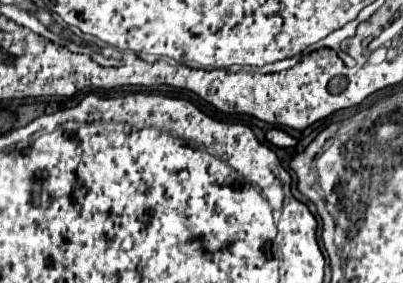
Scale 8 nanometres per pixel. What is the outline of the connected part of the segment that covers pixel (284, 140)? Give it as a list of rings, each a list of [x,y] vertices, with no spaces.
[[[277,128],[269,130],[269,132],[265,134],[265,138],[267,138],[269,144],[273,144],[273,146],[277,146],[277,148],[293,148],[293,146],[297,144],[295,138],[291,138],[287,132],[277,130]]]

